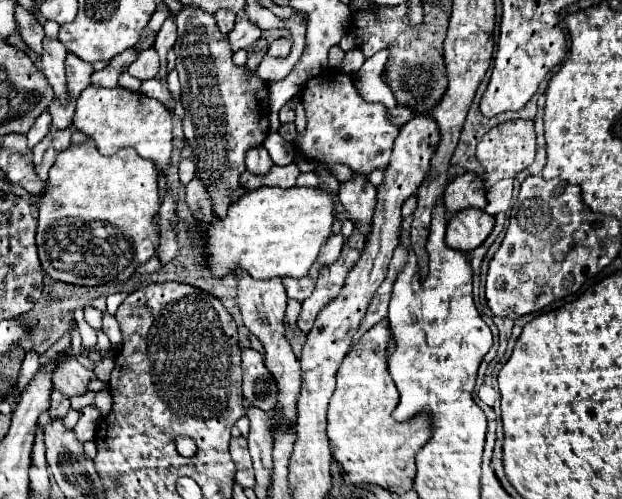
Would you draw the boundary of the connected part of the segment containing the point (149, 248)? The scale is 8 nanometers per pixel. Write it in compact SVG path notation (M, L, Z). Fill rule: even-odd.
M87 141L71 145L57 155L49 171L49 187L41 199L37 215L37 249L43 271L63 283L103 285L109 281L127 281L135 269L147 263L159 249L159 225L155 223L161 207L155 163L139 157L133 149L119 149L115 155L101 155Z

